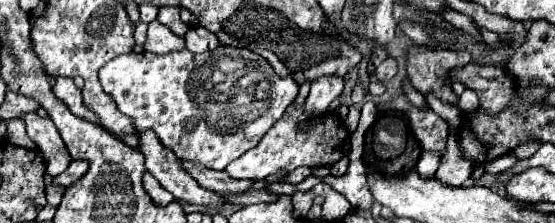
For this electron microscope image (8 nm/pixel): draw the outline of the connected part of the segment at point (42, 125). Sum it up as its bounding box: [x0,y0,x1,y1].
[21,114,71,178]

